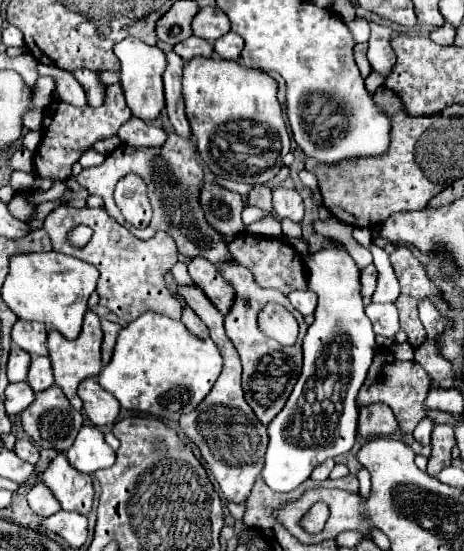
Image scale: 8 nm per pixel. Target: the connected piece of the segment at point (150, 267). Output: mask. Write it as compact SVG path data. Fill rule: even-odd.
M68 204L58 206L44 218L44 230L48 232L54 250L60 248L62 254L82 258L88 264L98 268L100 280L98 280L96 292L100 294L100 304L106 306L110 312L114 312L120 320L132 322L148 310L170 316L174 320L180 320L182 302L170 292L170 288L166 286L166 280L164 280L164 274L176 264L176 258L178 258L176 244L170 238L170 234L158 232L150 240L140 240L126 226L122 226L114 218L110 218L106 214L106 210L74 208ZM80 224L86 224L94 230L90 242L82 248L72 246L68 240L70 230L74 230Z

